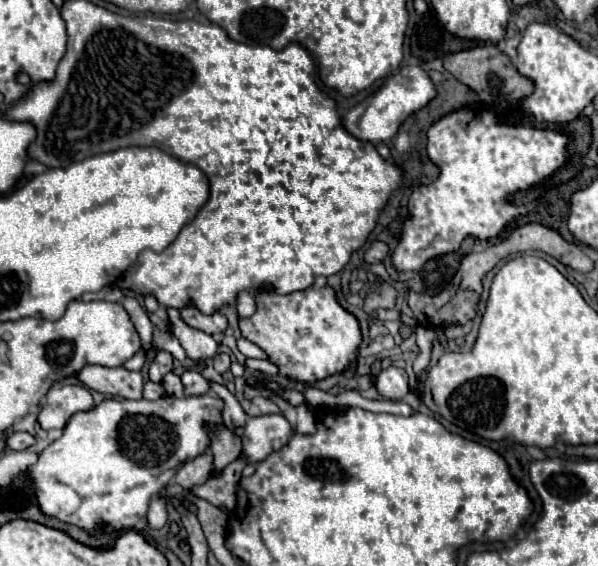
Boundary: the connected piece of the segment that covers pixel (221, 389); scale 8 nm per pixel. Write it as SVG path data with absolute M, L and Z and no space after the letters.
M213 382L211 388L213 388L213 392L225 402L225 406L223 406L223 424L225 424L229 430L233 430L233 432L243 432L247 416L245 416L243 408L239 406L237 398L235 398L225 386L221 386L221 384L215 384L215 382Z

